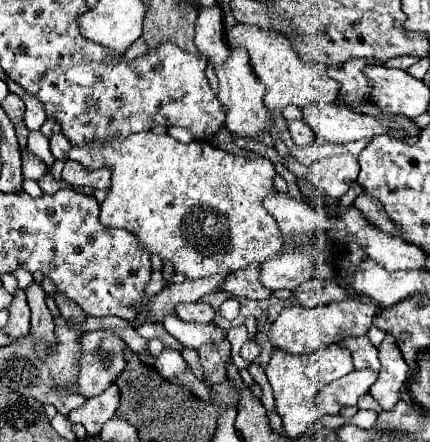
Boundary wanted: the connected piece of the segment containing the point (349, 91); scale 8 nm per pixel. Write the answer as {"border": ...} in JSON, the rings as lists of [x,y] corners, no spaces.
{"border":[[[351,59],[341,65],[331,65],[329,77],[341,83],[341,91],[337,101],[345,101],[345,105],[365,105],[369,93],[369,79],[361,73],[365,59]]]}

